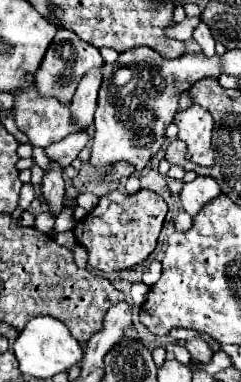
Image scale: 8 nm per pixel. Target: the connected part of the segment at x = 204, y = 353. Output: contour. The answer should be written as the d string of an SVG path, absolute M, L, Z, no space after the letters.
M199 337L187 341L187 349L189 349L189 353L191 353L191 359L201 361L201 363L209 363L211 357L215 355L215 351L211 351L209 343L203 341L203 339L199 339Z

